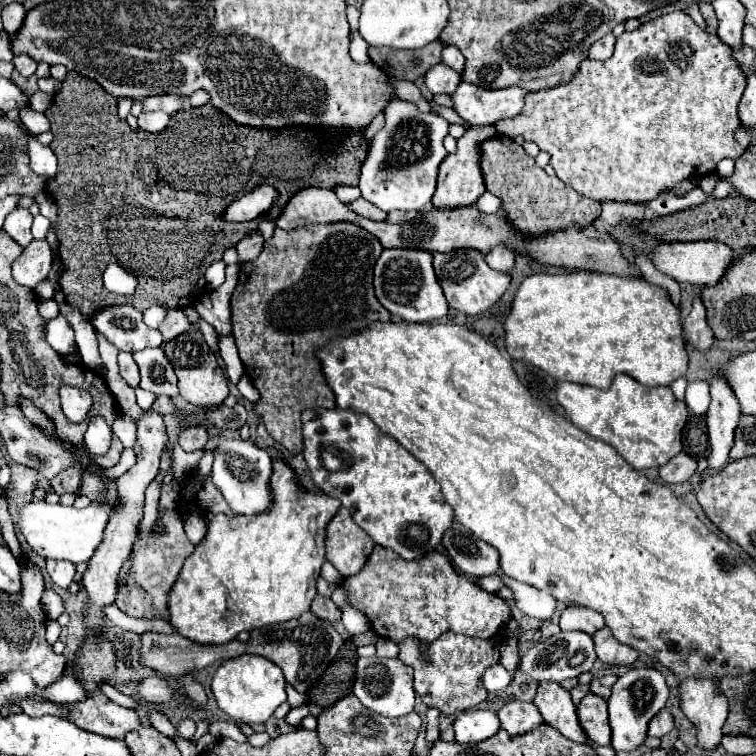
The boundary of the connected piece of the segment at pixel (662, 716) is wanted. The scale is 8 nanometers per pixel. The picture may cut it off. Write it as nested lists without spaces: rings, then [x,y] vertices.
[[[662,709],[648,725],[648,737],[664,737],[674,729],[674,719],[668,709]]]

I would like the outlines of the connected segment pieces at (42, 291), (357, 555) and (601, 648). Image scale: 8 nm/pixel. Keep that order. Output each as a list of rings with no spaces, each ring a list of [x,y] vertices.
[[[44,279],[44,281],[34,289],[34,293],[36,293],[36,297],[38,297],[38,299],[52,299],[54,289],[56,289],[56,281]]]
[[[340,507],[326,525],[326,557],[344,575],[358,573],[374,547],[374,541],[362,531],[350,511]]]
[[[604,627],[602,631],[594,633],[594,643],[596,643],[596,655],[602,663],[606,665],[624,665],[630,667],[638,659],[638,651],[618,643],[612,639],[610,629]]]

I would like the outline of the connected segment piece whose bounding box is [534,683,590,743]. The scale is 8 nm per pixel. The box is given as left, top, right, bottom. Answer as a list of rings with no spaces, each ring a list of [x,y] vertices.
[[[540,683],[534,705],[542,713],[544,721],[550,727],[558,729],[564,737],[580,743],[590,743],[582,727],[578,727],[576,707],[570,699],[570,693],[562,689],[558,683]]]

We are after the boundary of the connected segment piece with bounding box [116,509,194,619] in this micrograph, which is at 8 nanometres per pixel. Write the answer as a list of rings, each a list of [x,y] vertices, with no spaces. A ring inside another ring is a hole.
[[[168,509],[162,517],[162,523],[166,527],[166,533],[162,537],[158,535],[150,535],[148,539],[136,539],[134,549],[132,549],[132,569],[128,575],[128,583],[120,589],[118,597],[116,597],[116,605],[120,611],[124,611],[130,617],[164,617],[168,613],[166,609],[166,599],[168,599],[168,591],[172,587],[172,583],[176,581],[186,557],[192,555],[194,545],[190,543],[190,539],[184,533],[182,527],[182,517],[176,509]]]

